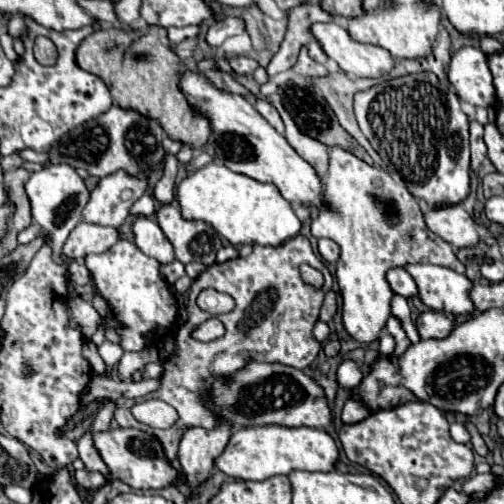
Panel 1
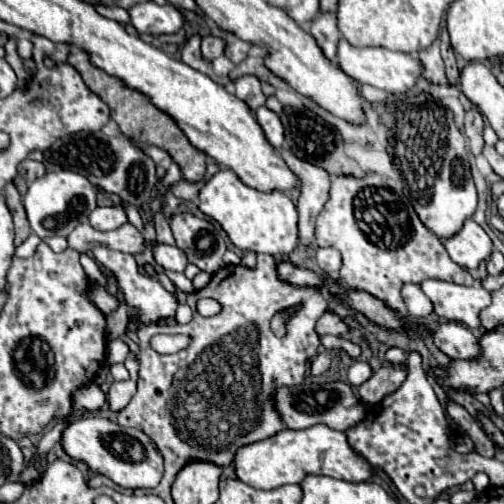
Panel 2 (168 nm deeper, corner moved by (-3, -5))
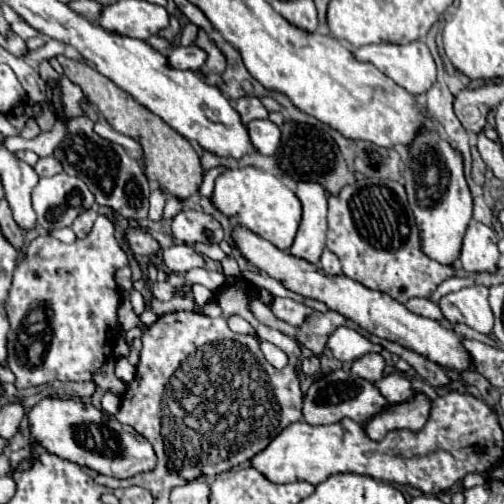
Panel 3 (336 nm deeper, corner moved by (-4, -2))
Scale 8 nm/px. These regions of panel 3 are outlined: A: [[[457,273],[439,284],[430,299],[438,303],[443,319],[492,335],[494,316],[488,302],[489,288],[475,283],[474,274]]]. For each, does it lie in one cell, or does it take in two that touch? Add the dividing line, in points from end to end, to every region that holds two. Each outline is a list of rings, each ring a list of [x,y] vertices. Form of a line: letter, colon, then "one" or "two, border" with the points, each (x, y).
A: two, border (475, 285), (461, 287), (458, 290), (445, 293), (438, 302)

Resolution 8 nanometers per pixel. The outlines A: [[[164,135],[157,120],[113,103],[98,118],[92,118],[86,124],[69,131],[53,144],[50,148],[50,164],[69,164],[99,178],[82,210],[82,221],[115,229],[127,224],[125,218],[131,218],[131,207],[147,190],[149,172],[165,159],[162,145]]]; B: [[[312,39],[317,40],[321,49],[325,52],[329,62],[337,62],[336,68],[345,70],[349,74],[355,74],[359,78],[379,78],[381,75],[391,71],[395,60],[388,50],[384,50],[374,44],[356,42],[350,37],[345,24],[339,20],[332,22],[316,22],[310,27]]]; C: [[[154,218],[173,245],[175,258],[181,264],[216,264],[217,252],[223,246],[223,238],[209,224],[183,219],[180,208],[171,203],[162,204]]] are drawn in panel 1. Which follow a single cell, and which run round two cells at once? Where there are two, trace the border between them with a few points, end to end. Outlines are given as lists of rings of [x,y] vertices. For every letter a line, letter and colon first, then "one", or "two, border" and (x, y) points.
A: two, border (148, 172), (128, 173), (123, 169), (117, 169), (99, 179)
B: one
C: one

